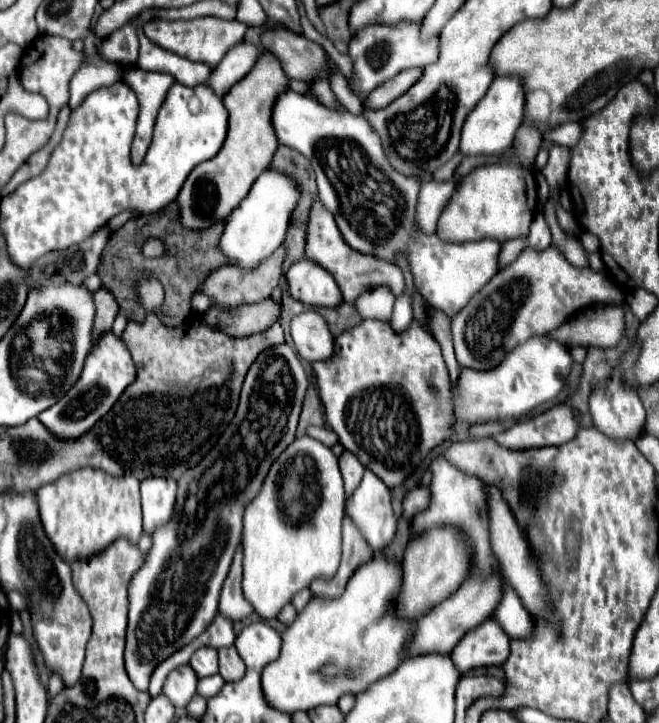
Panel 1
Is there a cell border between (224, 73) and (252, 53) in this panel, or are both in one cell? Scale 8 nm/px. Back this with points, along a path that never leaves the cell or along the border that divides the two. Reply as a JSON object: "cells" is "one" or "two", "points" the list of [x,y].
{"cells":"one","points":[[227,67]]}

